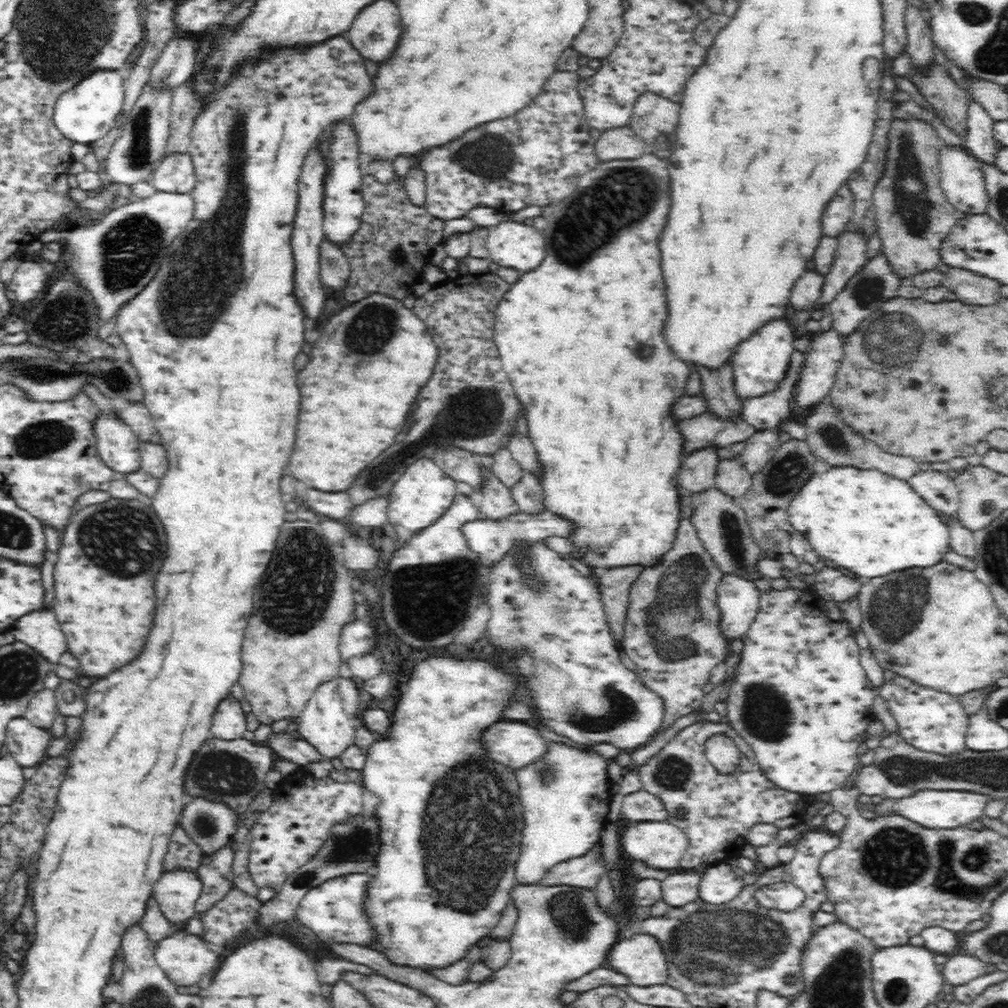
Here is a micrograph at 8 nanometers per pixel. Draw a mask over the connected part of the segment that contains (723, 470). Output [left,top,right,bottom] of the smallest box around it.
[714,456,752,498]

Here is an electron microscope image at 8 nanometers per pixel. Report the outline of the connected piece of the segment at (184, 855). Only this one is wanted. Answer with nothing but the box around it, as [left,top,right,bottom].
[163,827,203,871]

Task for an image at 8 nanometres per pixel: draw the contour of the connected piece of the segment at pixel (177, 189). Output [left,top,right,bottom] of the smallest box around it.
[150,152,197,194]

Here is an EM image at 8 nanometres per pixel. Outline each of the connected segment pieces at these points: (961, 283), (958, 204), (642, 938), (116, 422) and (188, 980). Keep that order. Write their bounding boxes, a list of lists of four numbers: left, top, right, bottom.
[[946,267,1001,306],[939,145,989,215],[605,931,668,986],[92,412,141,475],[154,928,224,986]]

